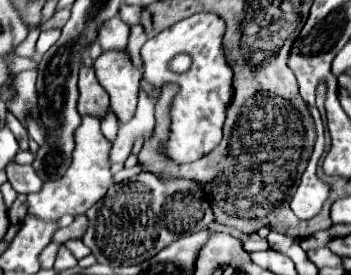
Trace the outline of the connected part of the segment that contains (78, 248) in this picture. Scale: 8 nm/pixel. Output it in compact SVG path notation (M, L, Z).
M71 239L71 241L65 243L65 247L67 247L67 249L69 249L77 259L83 259L85 255L91 253L91 249L89 249L81 239Z

